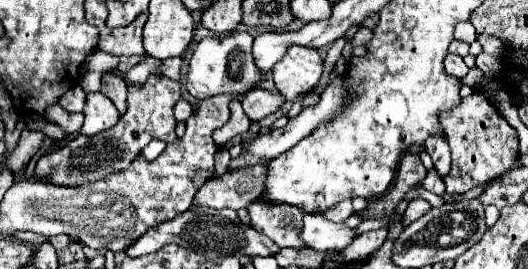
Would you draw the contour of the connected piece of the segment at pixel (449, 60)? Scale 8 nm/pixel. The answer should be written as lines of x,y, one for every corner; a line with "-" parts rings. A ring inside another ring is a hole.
448,55
448,57
446,57
446,61
444,61
444,65
446,65
446,73
448,73
448,75
452,75
452,77
462,79
462,77
466,77
466,75
468,75
468,67
466,67
466,63
462,61
462,57

